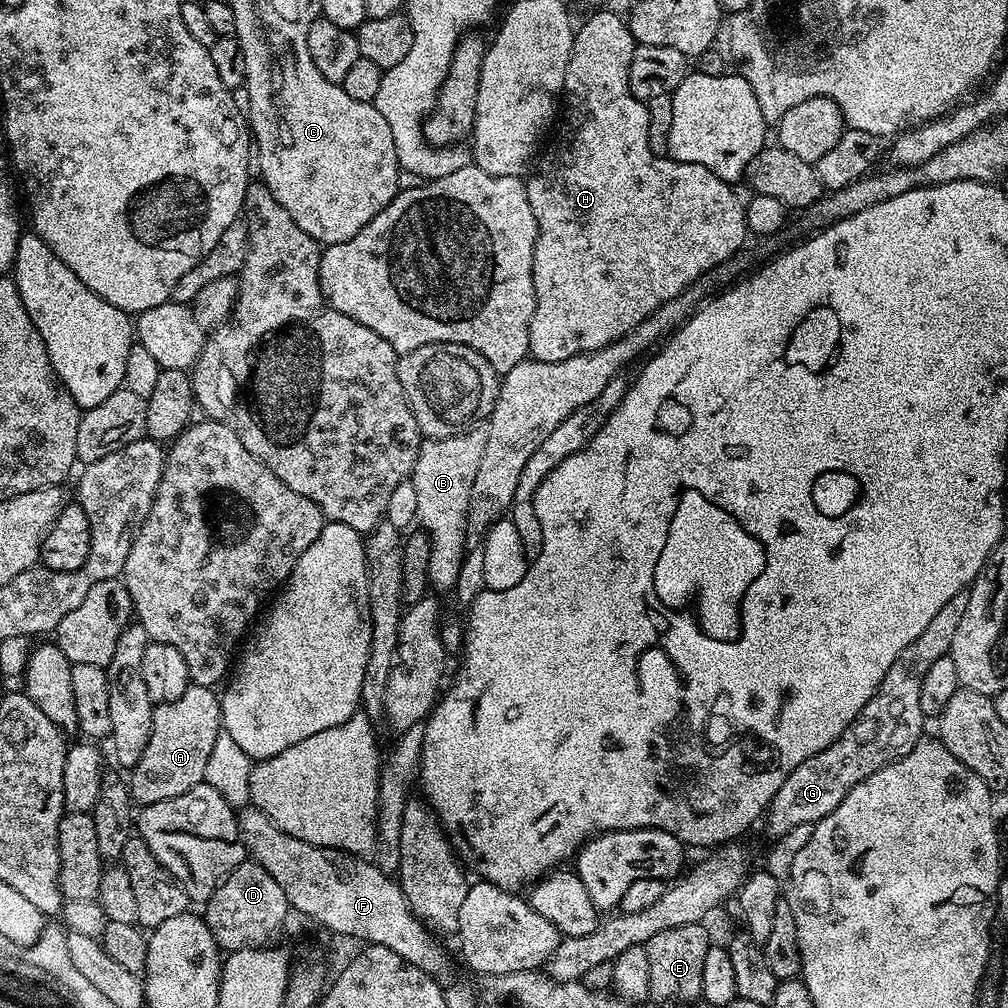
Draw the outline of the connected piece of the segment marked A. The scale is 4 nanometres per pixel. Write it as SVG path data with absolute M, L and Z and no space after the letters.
M192 684L182 698L153 707L150 742L146 742L142 758L130 769L132 799L137 805L166 802L166 798L178 798L195 784L205 783L206 762L222 731L220 696L214 693L212 688Z

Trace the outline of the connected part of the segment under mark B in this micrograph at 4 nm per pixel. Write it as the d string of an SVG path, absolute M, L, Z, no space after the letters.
M477 426L461 436L425 439L418 450L418 458L410 479L414 490L418 490L416 519L419 527L432 539L428 582L433 589L452 590L458 582L459 570L466 555L464 527L470 502L470 486L474 486L474 474L478 474L482 453L486 451L487 437L487 431Z

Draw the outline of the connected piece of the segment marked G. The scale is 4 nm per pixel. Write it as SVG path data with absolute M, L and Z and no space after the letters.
M967 591L950 598L950 602L934 614L930 626L926 626L926 630L922 630L922 634L918 634L918 638L914 638L914 642L910 642L898 658L894 658L894 666L886 670L886 678L882 678L874 698L866 702L858 718L854 718L854 722L850 722L845 732L830 742L826 750L818 750L814 758L806 758L806 762L802 762L802 766L795 768L790 778L778 786L778 794L774 794L766 809L770 837L782 836L794 830L794 826L816 825L840 805L842 798L846 798L858 782L914 750L916 743L925 735L926 717L922 706L918 706L922 678L926 678L930 665L937 658L951 653L954 634L962 622L962 614L966 614L967 601Z

